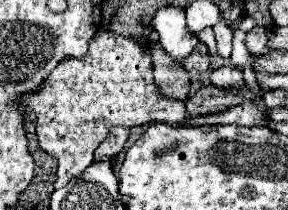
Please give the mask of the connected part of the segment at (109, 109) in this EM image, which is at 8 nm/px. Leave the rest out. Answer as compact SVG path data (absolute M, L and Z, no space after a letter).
M98 30L90 40L88 54L82 58L62 60L42 82L42 86L22 96L24 110L36 114L36 136L40 148L58 160L56 188L66 186L72 178L82 174L92 160L98 144L108 136L112 126L144 126L148 122L164 122L172 126L202 126L202 124L238 124L238 126L266 126L266 114L254 102L244 102L226 112L212 116L188 118L180 100L164 100L154 84L154 66L148 42L120 36L108 30Z

